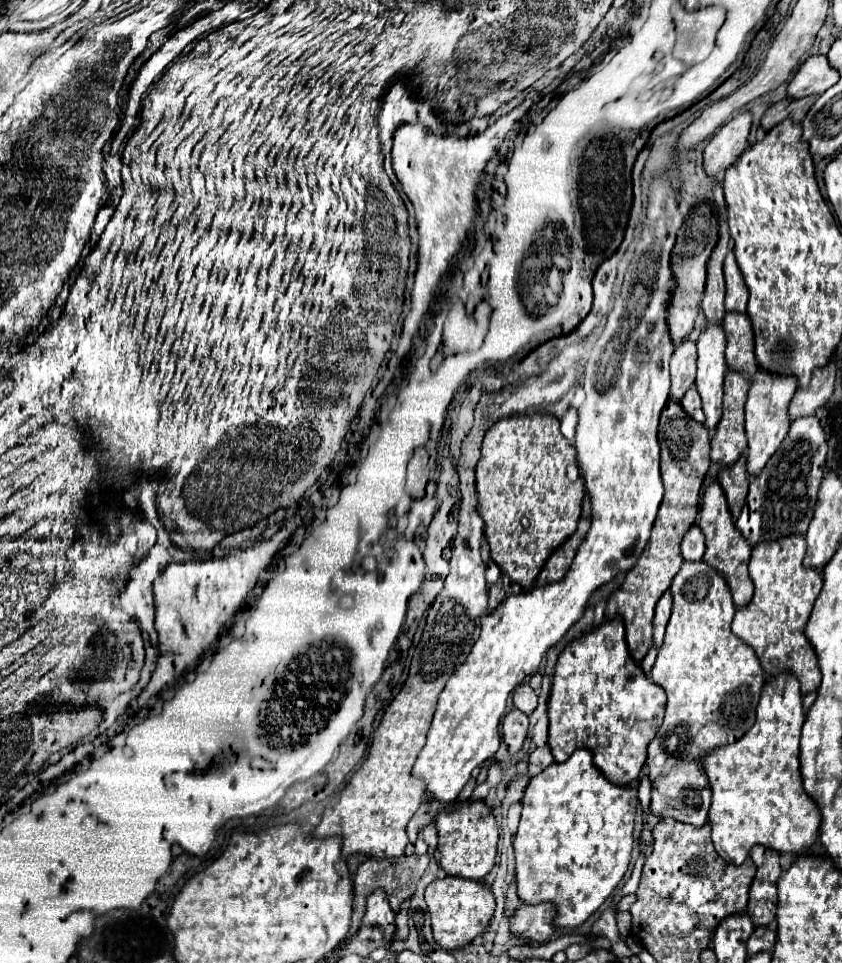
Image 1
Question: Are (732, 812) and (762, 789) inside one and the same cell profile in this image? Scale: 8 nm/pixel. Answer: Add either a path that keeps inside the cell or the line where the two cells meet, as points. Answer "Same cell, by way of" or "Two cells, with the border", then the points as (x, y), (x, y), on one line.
Same cell, by way of (742, 787)

